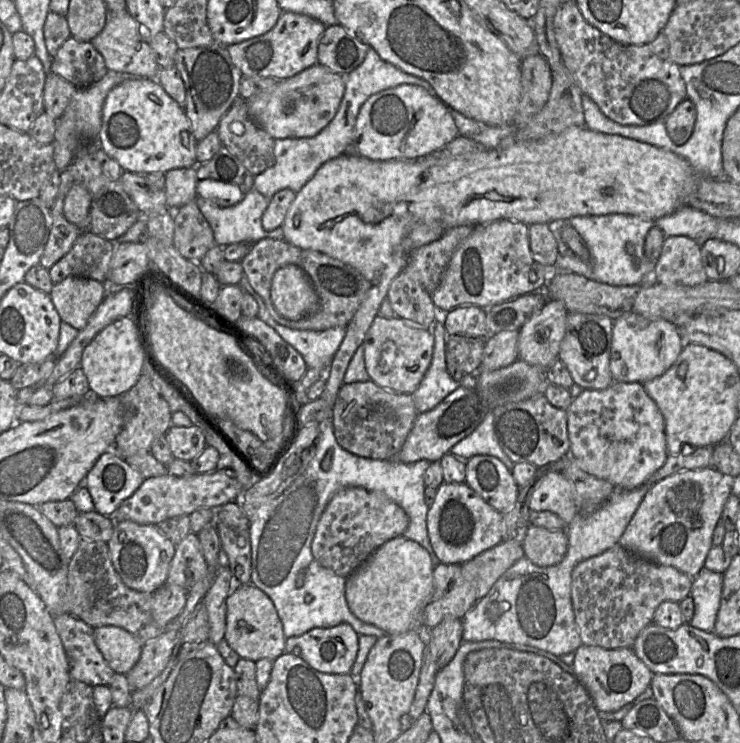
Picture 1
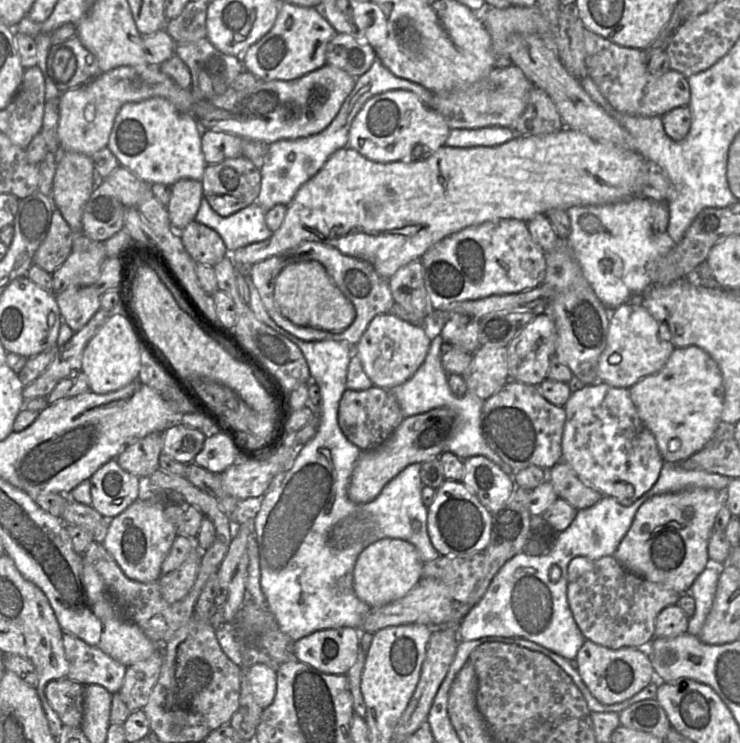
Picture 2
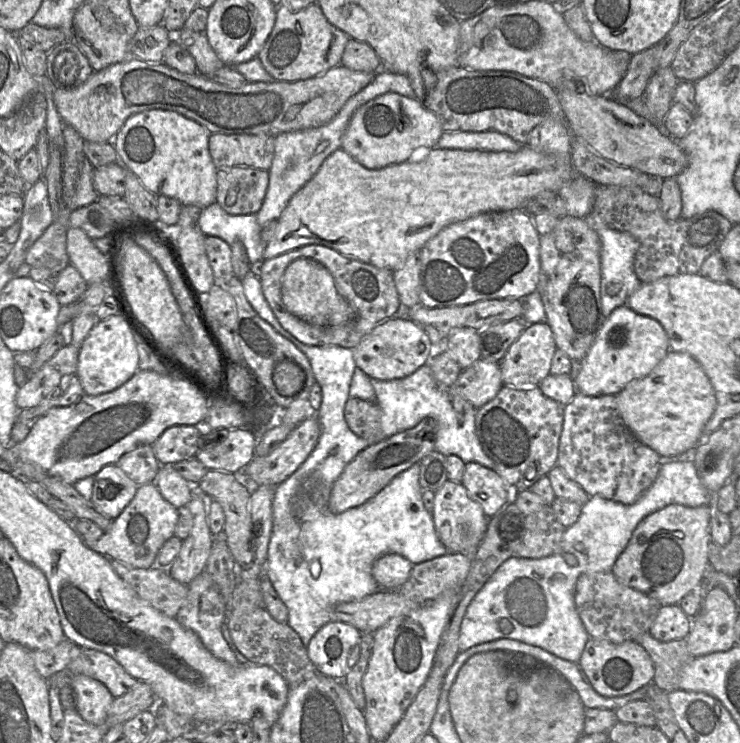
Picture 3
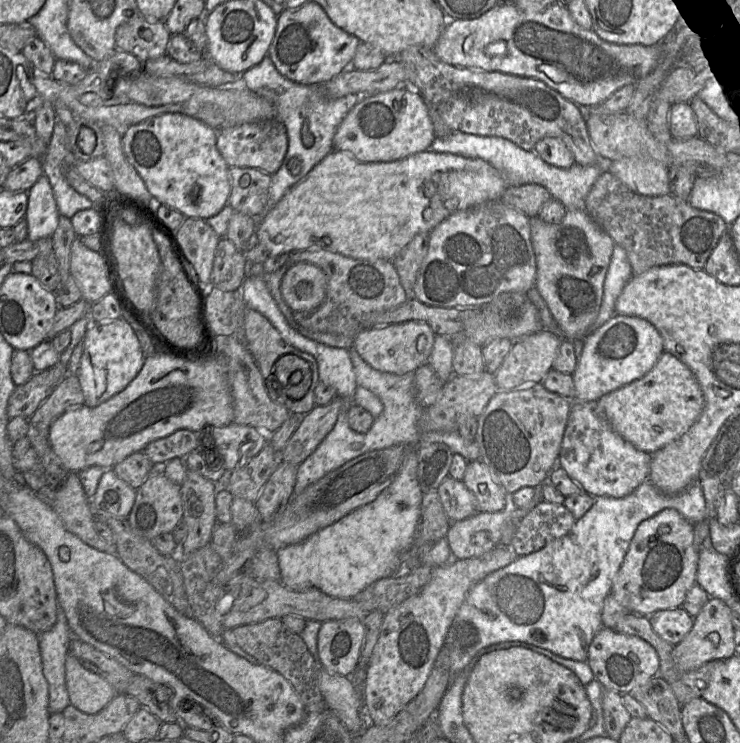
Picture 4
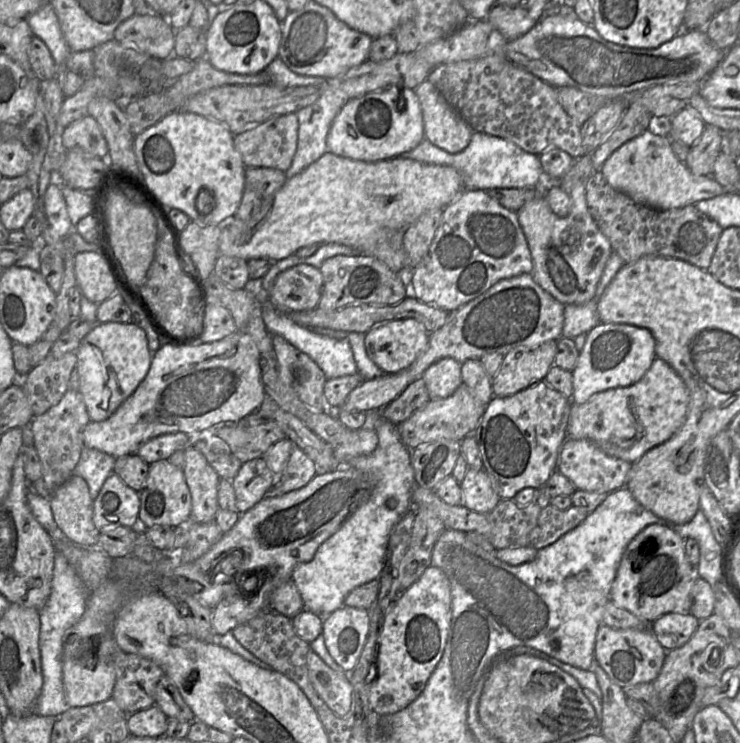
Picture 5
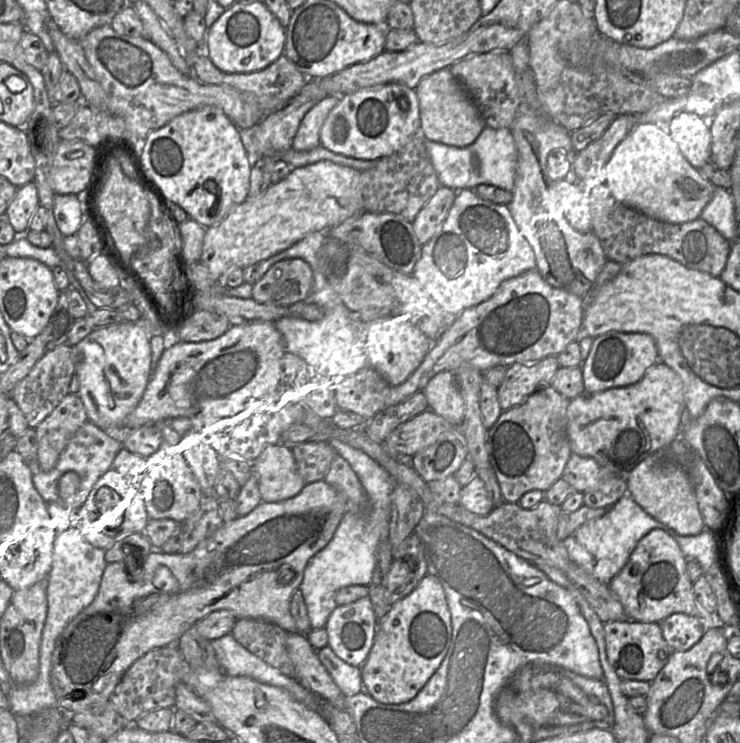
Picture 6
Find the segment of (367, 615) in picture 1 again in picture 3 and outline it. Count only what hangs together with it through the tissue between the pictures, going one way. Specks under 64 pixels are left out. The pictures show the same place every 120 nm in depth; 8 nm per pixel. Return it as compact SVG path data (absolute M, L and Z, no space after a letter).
M389 553L374 562L372 575L381 590L397 590L408 580L412 568L405 557Z

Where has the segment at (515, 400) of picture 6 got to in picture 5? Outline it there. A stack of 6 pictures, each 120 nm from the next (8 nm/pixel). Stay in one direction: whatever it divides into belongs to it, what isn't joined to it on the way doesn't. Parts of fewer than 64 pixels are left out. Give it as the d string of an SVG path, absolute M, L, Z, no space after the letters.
M557 340L547 341L535 349L515 348L502 362L498 373L492 378L492 391L496 397L511 396L527 387L545 380L550 368L555 365Z

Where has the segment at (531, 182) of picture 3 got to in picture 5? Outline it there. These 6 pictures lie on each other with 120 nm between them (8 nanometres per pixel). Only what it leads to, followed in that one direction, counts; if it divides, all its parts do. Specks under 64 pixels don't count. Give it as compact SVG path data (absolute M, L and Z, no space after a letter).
M327 151L303 171L287 179L271 198L262 199L259 212L249 221L232 218L222 225L219 255L246 261L264 258L277 262L295 254L300 248L325 243L346 245L357 253L370 255L377 242L377 231L405 229L425 212L446 207L463 189L460 173L450 166L427 164L405 157L365 162Z

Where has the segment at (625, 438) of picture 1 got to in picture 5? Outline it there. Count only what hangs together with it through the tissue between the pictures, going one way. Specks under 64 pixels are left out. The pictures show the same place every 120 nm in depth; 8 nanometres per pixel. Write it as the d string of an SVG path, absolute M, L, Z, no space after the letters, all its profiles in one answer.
M566 439L557 471L568 478L577 490L611 493L625 487L633 464L607 455L589 440Z

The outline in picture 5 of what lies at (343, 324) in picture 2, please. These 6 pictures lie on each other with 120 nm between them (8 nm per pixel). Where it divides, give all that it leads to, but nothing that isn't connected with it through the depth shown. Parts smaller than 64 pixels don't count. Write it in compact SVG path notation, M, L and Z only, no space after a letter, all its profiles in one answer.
M299 264L281 272L270 292L270 303L281 313L308 311L316 308L323 289L318 268Z

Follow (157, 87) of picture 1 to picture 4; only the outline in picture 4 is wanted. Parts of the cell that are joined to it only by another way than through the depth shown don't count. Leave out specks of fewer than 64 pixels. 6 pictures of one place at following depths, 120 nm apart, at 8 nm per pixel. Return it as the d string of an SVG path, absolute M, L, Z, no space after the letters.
M165 113L130 126L122 134L123 151L135 167L151 195L155 206L164 204L181 212L186 218L207 220L228 204L231 192L229 166L217 149L218 132L200 120L183 113Z

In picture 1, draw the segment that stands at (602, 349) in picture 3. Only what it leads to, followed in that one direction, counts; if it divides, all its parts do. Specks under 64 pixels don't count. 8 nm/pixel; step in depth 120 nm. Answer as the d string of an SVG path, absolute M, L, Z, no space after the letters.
M626 313L613 321L610 352L613 379L615 382L644 384L660 377L675 363L684 345L680 330L675 324L660 318Z

